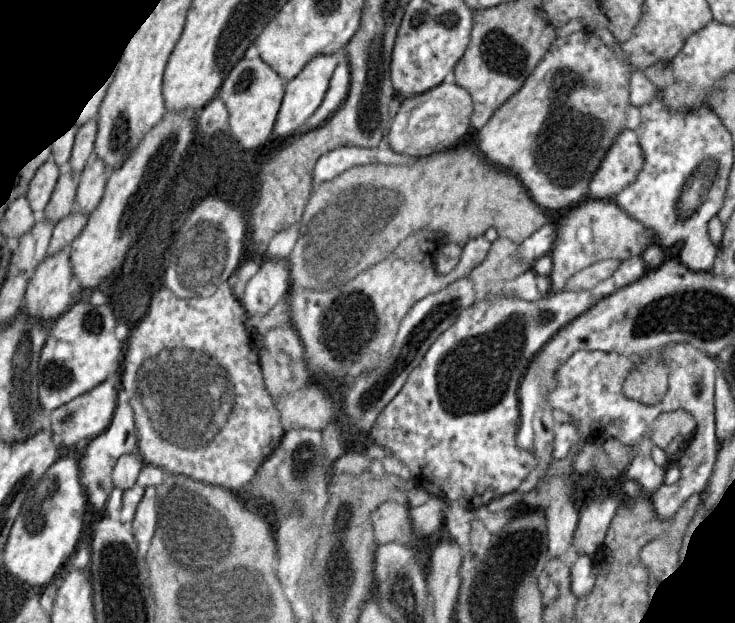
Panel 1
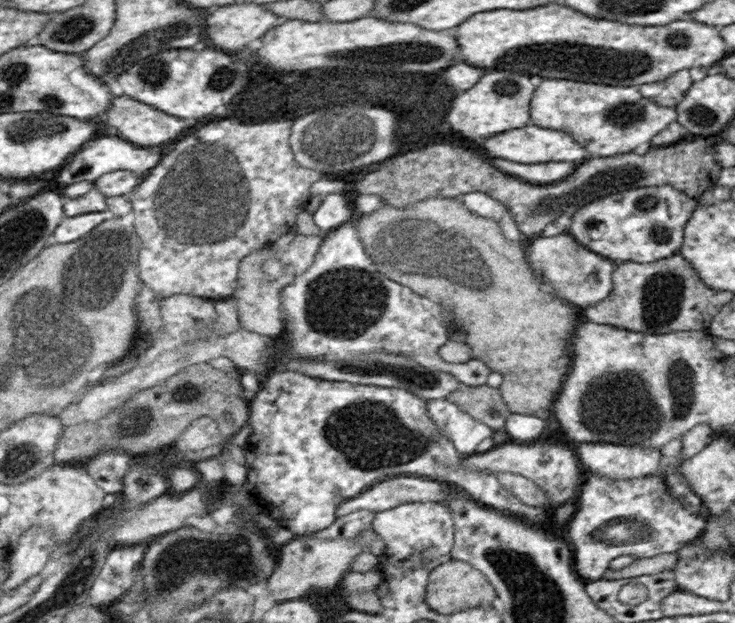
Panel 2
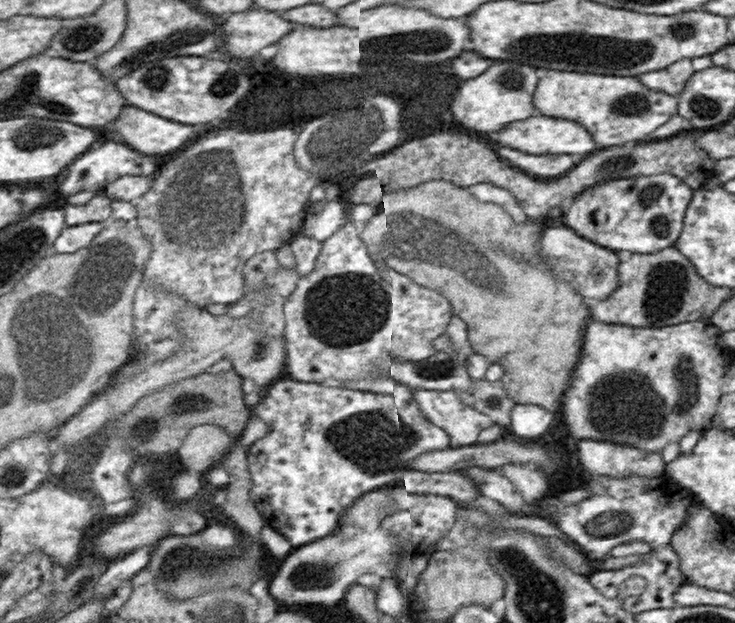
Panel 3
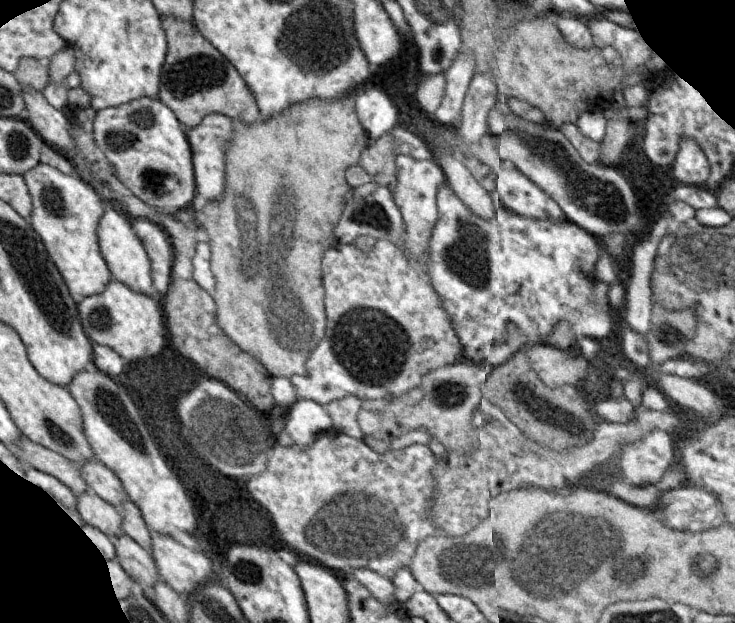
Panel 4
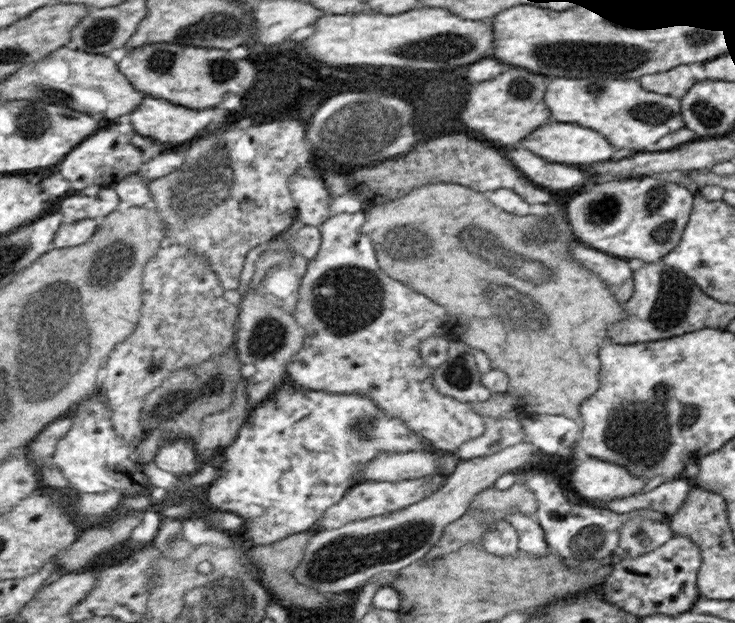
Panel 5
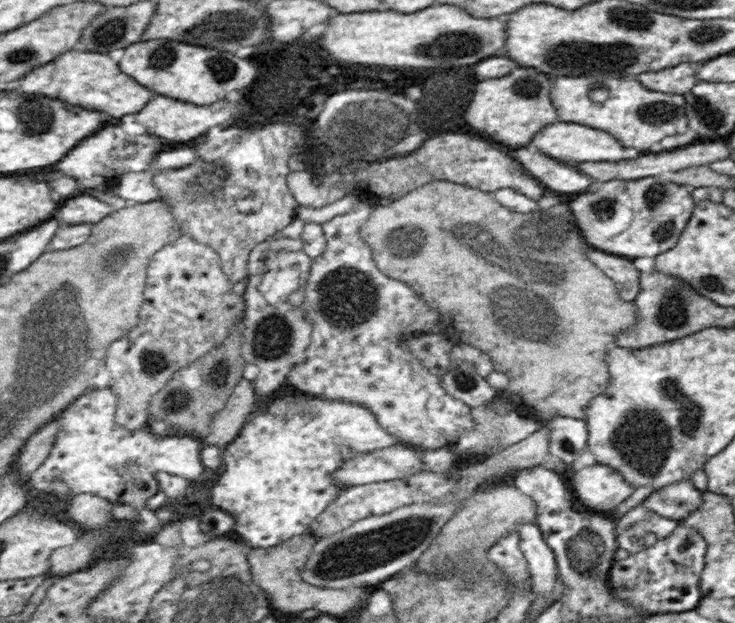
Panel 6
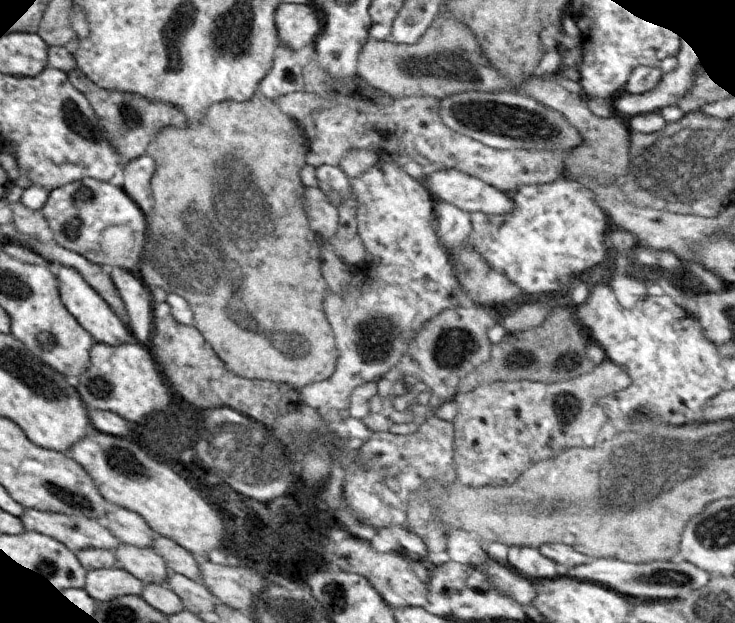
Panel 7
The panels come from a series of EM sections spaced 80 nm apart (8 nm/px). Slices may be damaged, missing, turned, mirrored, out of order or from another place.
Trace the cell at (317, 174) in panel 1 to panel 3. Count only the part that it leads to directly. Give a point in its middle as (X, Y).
(487, 193)

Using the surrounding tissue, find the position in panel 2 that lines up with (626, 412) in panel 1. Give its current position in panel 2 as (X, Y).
(413, 585)

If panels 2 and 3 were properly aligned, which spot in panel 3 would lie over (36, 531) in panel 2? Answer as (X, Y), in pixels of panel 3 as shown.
(36, 539)

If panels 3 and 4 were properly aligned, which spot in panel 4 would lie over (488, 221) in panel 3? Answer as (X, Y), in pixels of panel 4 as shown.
(233, 265)

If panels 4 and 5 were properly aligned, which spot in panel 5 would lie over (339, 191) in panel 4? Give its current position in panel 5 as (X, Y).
(492, 358)

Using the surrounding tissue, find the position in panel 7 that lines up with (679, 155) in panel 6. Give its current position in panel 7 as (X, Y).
(26, 243)

